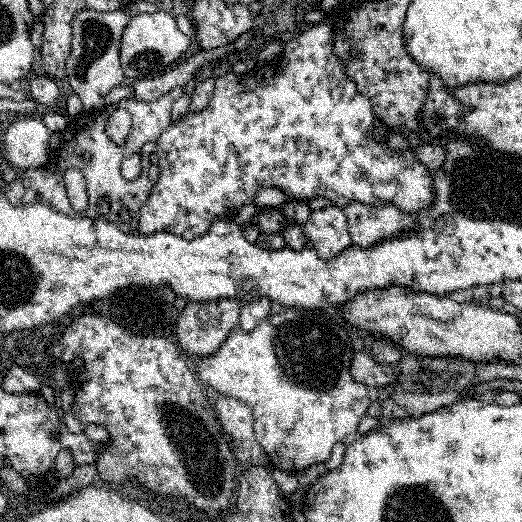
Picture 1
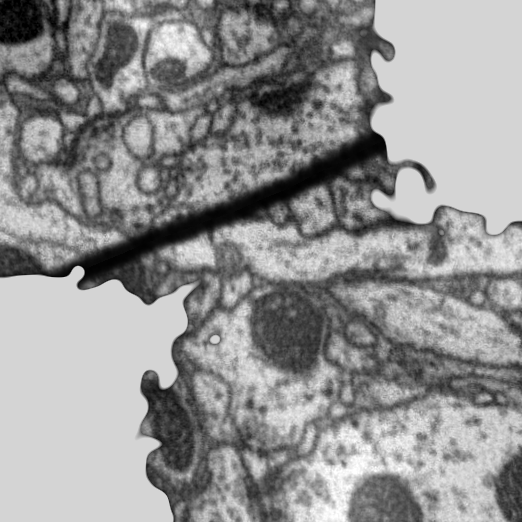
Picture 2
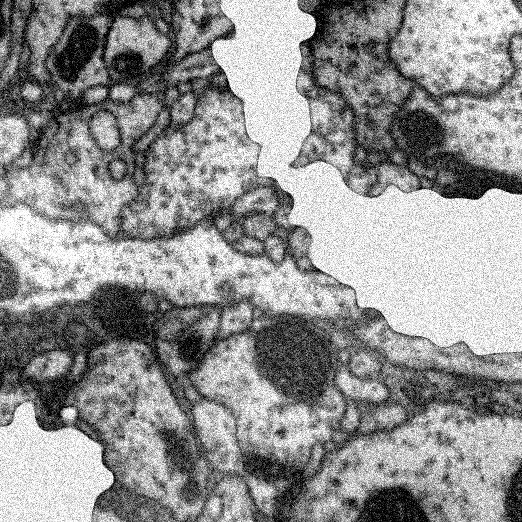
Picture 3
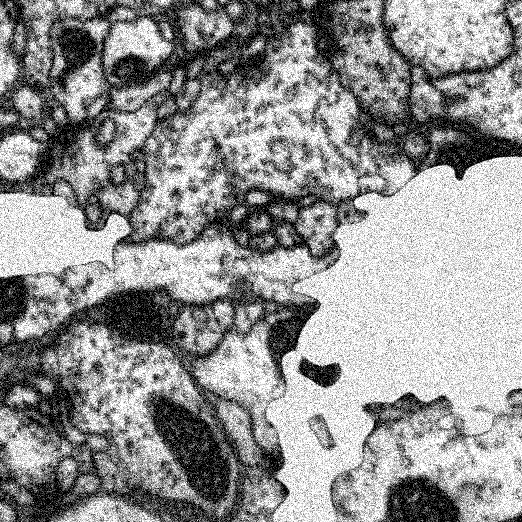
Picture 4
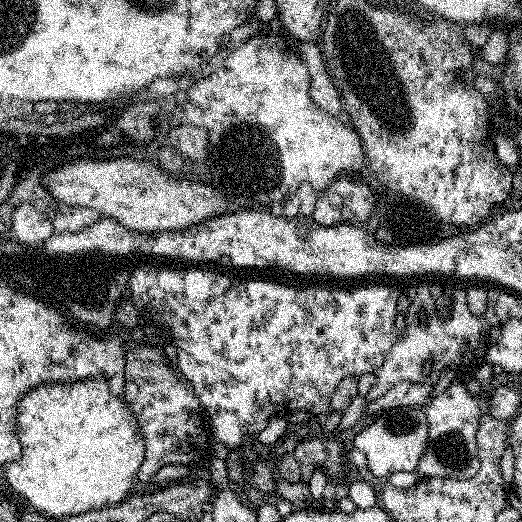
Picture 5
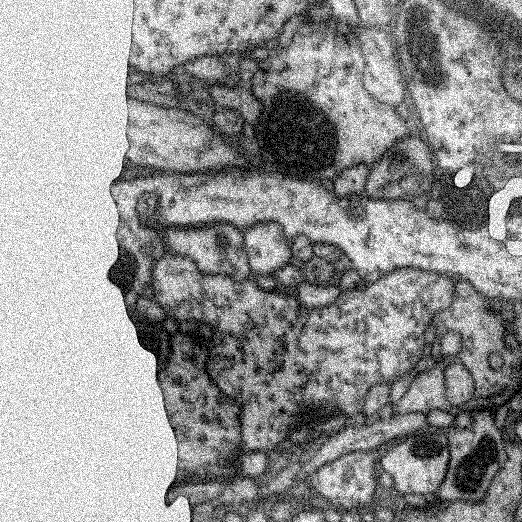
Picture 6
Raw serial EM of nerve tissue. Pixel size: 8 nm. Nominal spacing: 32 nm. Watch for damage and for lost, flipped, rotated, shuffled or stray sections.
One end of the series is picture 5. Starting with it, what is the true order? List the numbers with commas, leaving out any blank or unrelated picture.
5, 4, 1, 2, 6, 3

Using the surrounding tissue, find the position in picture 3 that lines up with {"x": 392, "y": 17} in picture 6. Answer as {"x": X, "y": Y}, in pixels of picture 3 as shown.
{"x": 213, "y": 486}

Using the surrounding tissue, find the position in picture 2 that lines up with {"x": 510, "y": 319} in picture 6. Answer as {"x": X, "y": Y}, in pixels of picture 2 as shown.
{"x": 90, "y": 205}

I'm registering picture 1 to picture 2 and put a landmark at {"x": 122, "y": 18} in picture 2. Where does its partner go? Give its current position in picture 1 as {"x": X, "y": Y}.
{"x": 95, "y": 16}

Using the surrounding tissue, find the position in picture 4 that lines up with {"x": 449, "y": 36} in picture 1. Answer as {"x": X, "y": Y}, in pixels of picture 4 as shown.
{"x": 429, "y": 28}

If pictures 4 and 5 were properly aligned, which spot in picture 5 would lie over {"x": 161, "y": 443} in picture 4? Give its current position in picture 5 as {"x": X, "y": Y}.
{"x": 398, "y": 70}

